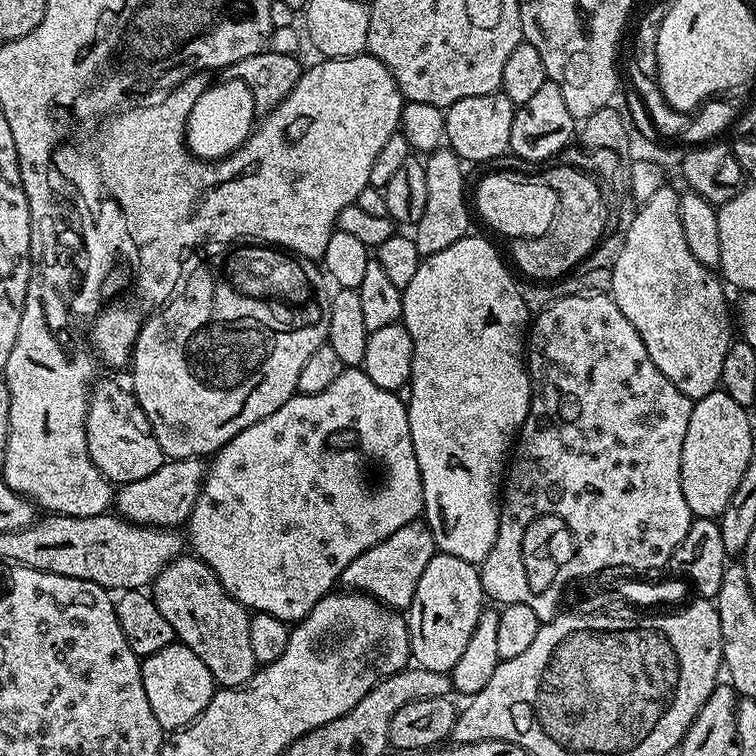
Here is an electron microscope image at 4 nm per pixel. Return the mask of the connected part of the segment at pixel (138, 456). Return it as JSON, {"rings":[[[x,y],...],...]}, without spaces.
{"rings":[[[97,379],[93,383],[88,397],[86,440],[90,458],[101,474],[116,486],[138,482],[138,478],[147,478],[166,459],[135,396],[116,380]]]}

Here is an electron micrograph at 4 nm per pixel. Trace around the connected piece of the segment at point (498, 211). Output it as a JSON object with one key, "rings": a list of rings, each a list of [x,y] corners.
{"rings":[[[492,172],[480,180],[476,188],[476,200],[474,196],[474,208],[480,211],[480,216],[496,232],[501,232],[507,238],[519,238],[522,236],[541,236],[552,229],[552,223],[556,221],[558,210],[558,198],[556,191],[543,179],[535,180],[532,176],[519,176],[516,172]]]}

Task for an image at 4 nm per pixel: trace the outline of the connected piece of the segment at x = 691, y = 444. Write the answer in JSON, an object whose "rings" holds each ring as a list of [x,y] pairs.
{"rings":[[[723,390],[706,394],[706,398],[693,403],[690,426],[686,426],[686,442],[682,442],[682,494],[686,497],[686,506],[690,506],[693,517],[719,518],[738,488],[748,464],[754,459],[752,420],[748,412],[745,405],[734,402],[734,398],[730,398],[730,394]]]}

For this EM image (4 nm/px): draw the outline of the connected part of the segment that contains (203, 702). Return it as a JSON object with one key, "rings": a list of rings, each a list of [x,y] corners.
{"rings":[[[179,642],[158,650],[158,654],[143,657],[140,673],[150,710],[154,710],[154,718],[158,718],[161,729],[164,730],[185,728],[194,718],[198,718],[198,714],[206,710],[218,687],[210,670],[206,670],[206,662],[202,662],[202,658],[194,654],[194,650]]]}

